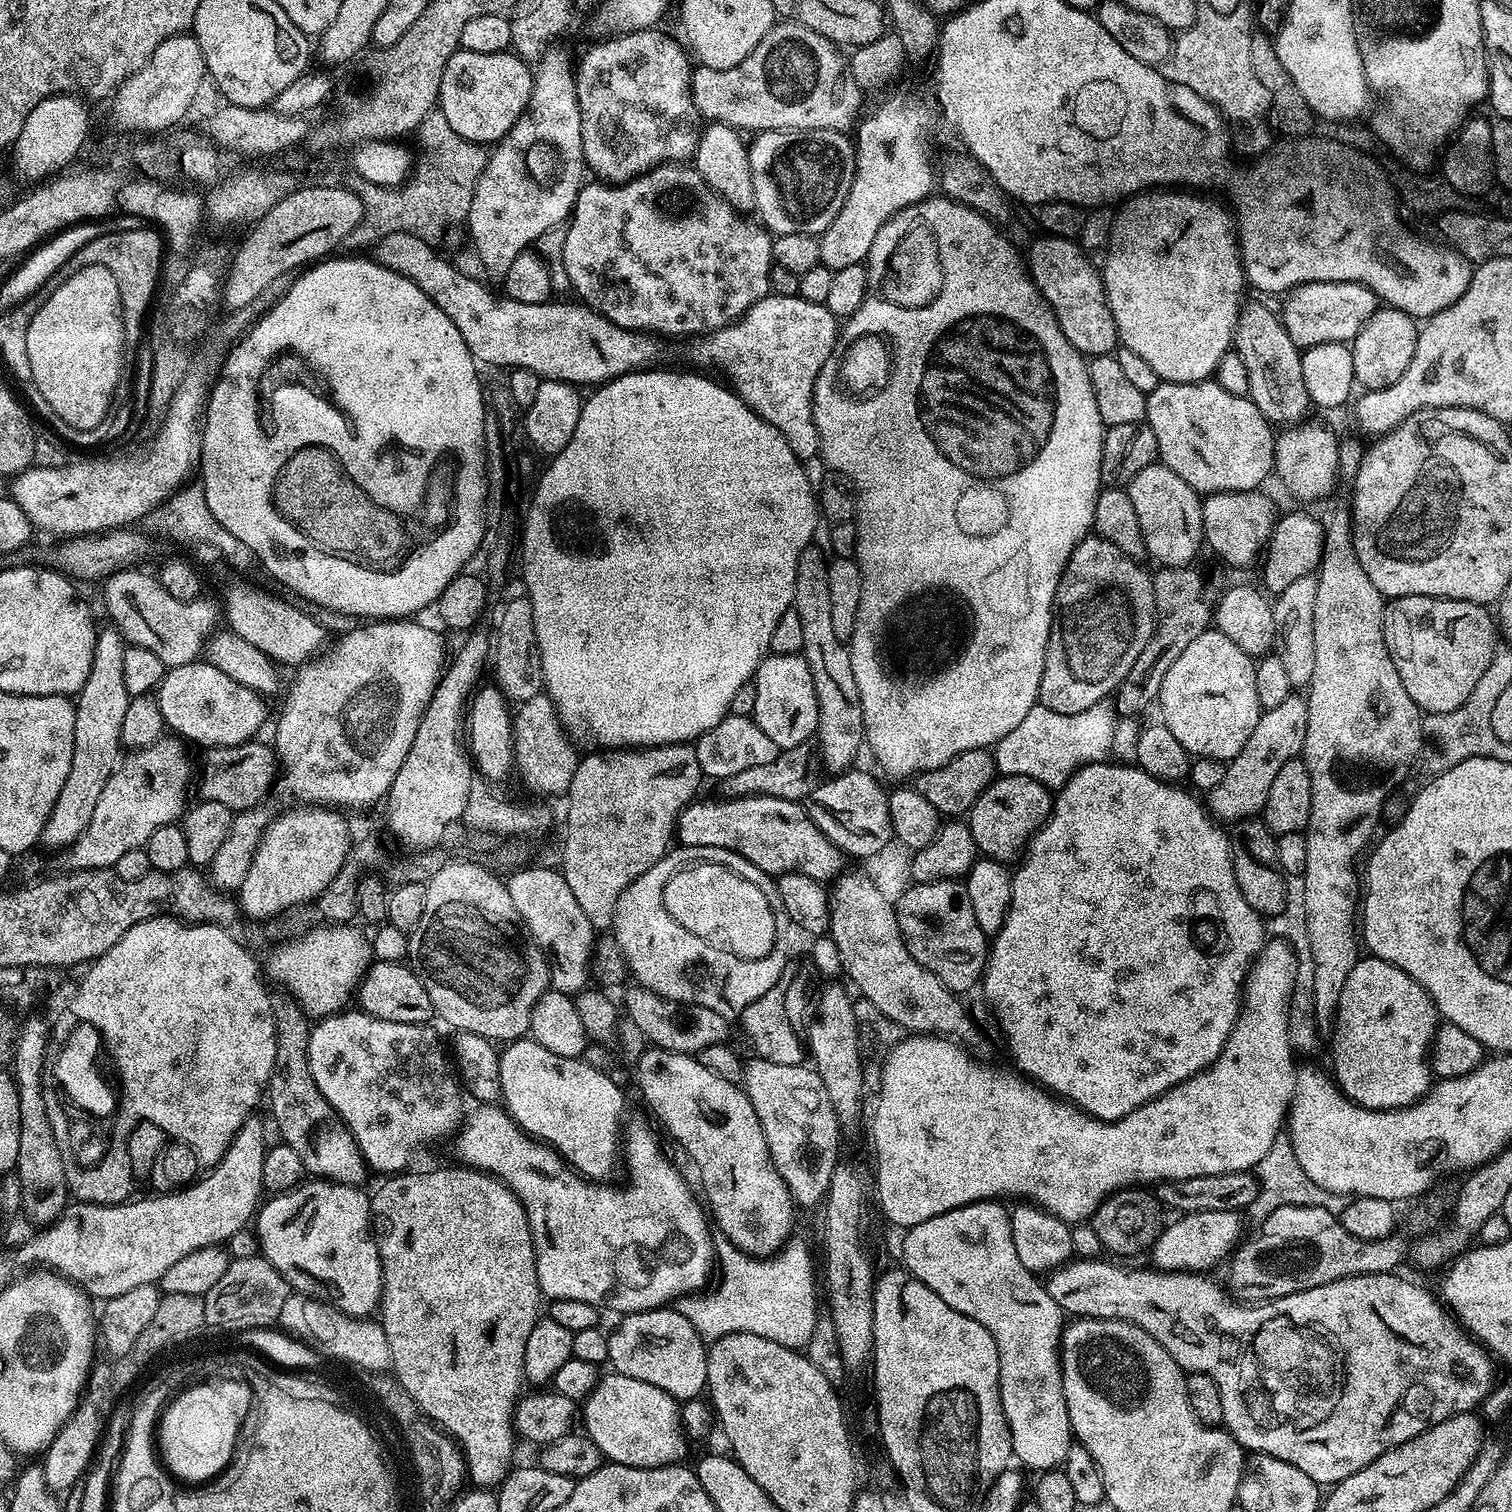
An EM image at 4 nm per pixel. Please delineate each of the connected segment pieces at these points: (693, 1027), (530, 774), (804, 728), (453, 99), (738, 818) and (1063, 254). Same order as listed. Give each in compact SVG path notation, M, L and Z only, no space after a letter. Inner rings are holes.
M630 984L622 998L620 997L620 1002L627 1019L629 1016L633 1024L655 1048L670 1050L672 1053L697 1055L707 1046L725 1043L729 1039L727 1037L729 1021L704 1006L664 999L650 989L637 984Z
M541 694L525 700L517 708L520 709L515 709L514 712L513 735L514 762L518 767L518 772L524 775L525 782L534 791L544 795L542 797L563 797L567 793L582 757L577 745L565 731L554 702L548 695Z
M771 654L761 660L754 677L756 693L751 717L763 733L782 750L809 743L815 737L820 721L818 694L814 690L814 674L800 654Z
M457 50L442 70L438 110L446 114L450 130L472 144L495 145L518 122L530 102L534 72L515 52L474 54Z
M734 796L719 798L720 800L702 800L696 798L685 805L679 819L675 823L675 835L688 848L709 850L725 848L740 855L753 864L758 870L775 878L787 872L806 874L806 878L814 878L821 882L835 881L845 871L846 857L840 849L835 848L820 831L819 826L808 815L805 805L794 800L770 798L769 796Z
M1041 235L1039 239L1029 246L1028 252L1026 251L1026 271L1032 277L1032 281L1035 282L1041 296L1043 296L1044 303L1052 308L1062 334L1066 334L1068 341L1079 352L1083 352L1085 357L1109 355L1117 347L1118 337L1114 326L1114 316L1110 314L1110 306L1104 293L1104 281L1097 265L1095 268L1088 261L1091 259L1089 259L1076 240L1045 235Z

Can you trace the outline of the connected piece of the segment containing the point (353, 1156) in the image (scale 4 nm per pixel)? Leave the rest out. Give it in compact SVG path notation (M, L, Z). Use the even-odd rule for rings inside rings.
M287 990L273 991L272 1013L274 1014L274 1030L276 1031L276 1053L274 1054L274 1070L268 1079L266 1089L266 1104L272 1111L272 1120L280 1131L279 1139L302 1161L305 1173L309 1177L321 1180L332 1180L335 1184L363 1185L363 1180L370 1176L370 1170L364 1162L356 1146L356 1141L347 1129L339 1124L339 1117L332 1107L320 1097L316 1083L308 1070L308 1033L310 1031L310 1017L301 1008L299 1002Z

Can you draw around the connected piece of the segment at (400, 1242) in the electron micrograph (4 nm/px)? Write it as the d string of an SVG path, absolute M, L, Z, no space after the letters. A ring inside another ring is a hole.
M432 1168L429 1172L412 1172L405 1170L392 1174L375 1193L370 1196L372 1218L370 1227L376 1237L376 1245L380 1251L380 1265L384 1271L384 1295L381 1297L379 1313L384 1314L382 1327L386 1334L386 1342L390 1342L392 1351L392 1367L394 1379L401 1384L410 1398L414 1400L420 1411L439 1426L455 1443L462 1453L466 1465L467 1479L473 1480L476 1486L496 1486L508 1475L512 1460L512 1440L514 1441L514 1413L516 1401L525 1387L524 1355L526 1354L526 1338L530 1338L530 1330L534 1330L536 1321L542 1316L542 1293L538 1286L538 1270L536 1269L536 1251L532 1245L532 1231L526 1210L520 1199L508 1189L504 1181L479 1168Z

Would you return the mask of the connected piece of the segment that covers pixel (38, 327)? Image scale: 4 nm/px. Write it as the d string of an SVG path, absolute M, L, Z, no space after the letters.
M86 266L75 272L70 278L59 281L49 291L46 302L30 318L30 330L26 330L26 351L30 357L30 384L51 405L51 409L69 426L77 430L91 430L102 422L107 407L110 406L114 388L122 376L120 367L124 364L124 323L122 306L117 297L118 282L106 266Z

